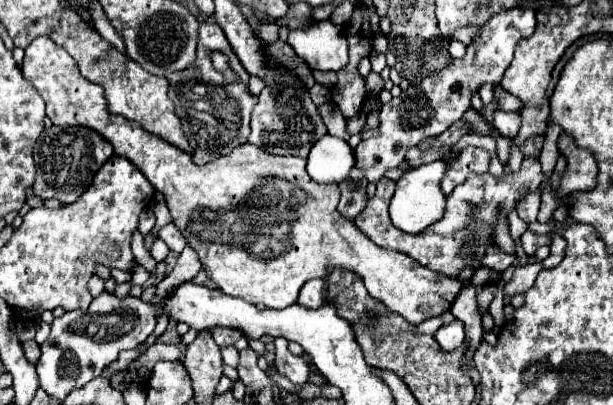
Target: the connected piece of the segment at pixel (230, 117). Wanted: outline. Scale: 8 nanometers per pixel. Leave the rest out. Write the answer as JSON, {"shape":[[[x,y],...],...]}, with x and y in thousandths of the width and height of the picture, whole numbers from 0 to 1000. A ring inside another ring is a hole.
{"shape":[[[326,62],[326,96],[323,96],[323,141],[316,165],[294,175],[294,180],[274,180],[271,195],[277,205],[274,240],[287,259],[287,284],[297,294],[300,328],[313,358],[313,388],[316,402],[336,407],[346,393],[375,378],[382,363],[401,353],[408,328],[408,279],[414,259],[421,254],[418,235],[408,235],[398,205],[369,205],[365,190],[346,165],[343,126],[362,126],[372,141],[382,136],[382,126],[372,111],[369,86],[356,62]]]}

